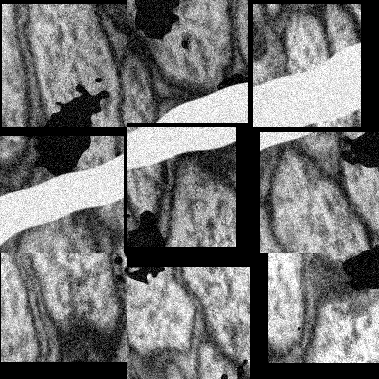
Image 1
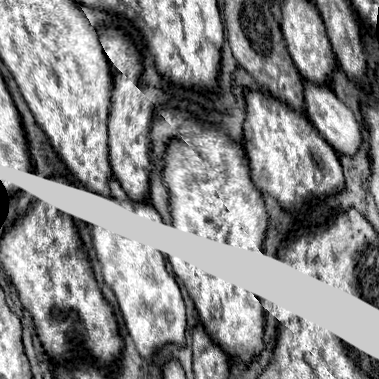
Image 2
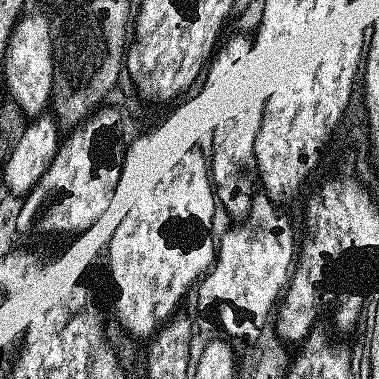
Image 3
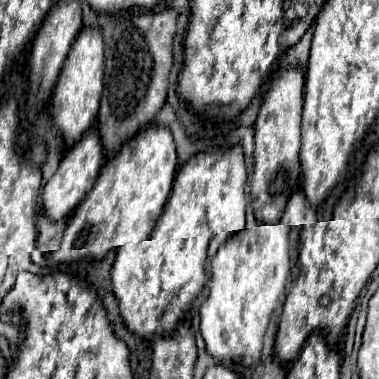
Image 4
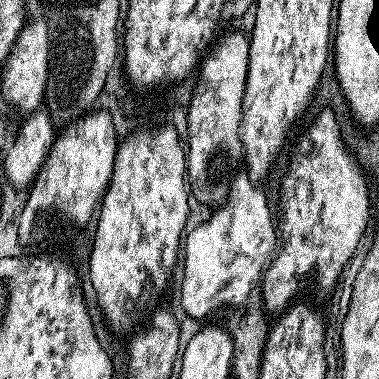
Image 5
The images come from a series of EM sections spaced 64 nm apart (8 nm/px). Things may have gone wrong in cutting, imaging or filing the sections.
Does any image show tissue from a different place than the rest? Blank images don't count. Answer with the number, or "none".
none

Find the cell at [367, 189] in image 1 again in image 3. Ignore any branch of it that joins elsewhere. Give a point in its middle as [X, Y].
[33, 155]

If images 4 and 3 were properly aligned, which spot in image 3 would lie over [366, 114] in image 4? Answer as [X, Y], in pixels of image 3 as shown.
[333, 106]

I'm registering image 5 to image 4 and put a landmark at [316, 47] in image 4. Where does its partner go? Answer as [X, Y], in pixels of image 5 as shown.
[260, 25]

